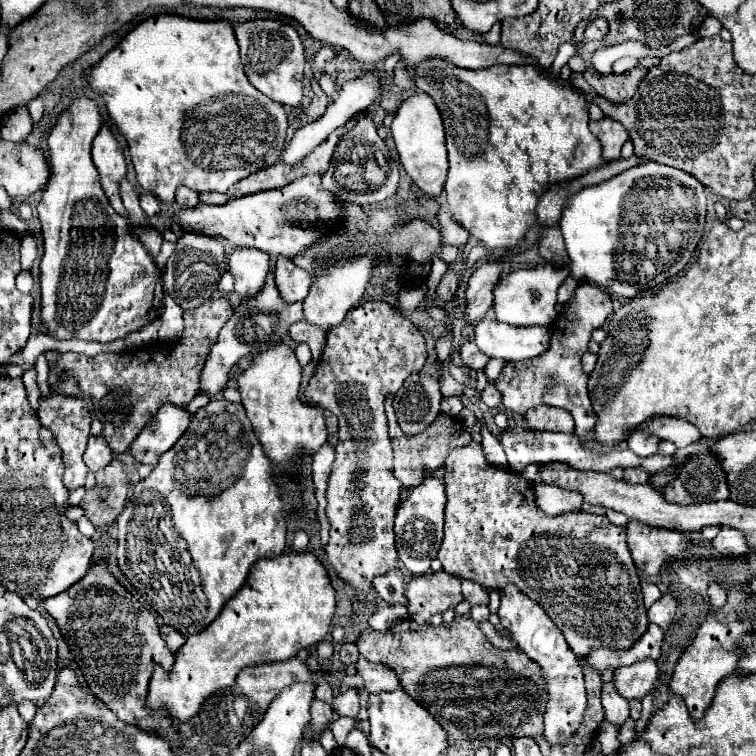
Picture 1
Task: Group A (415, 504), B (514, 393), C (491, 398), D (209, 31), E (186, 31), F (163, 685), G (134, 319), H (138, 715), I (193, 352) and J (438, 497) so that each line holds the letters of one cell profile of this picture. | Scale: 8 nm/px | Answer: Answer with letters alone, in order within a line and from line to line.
A J
B
C
D E
F
G
H
I

